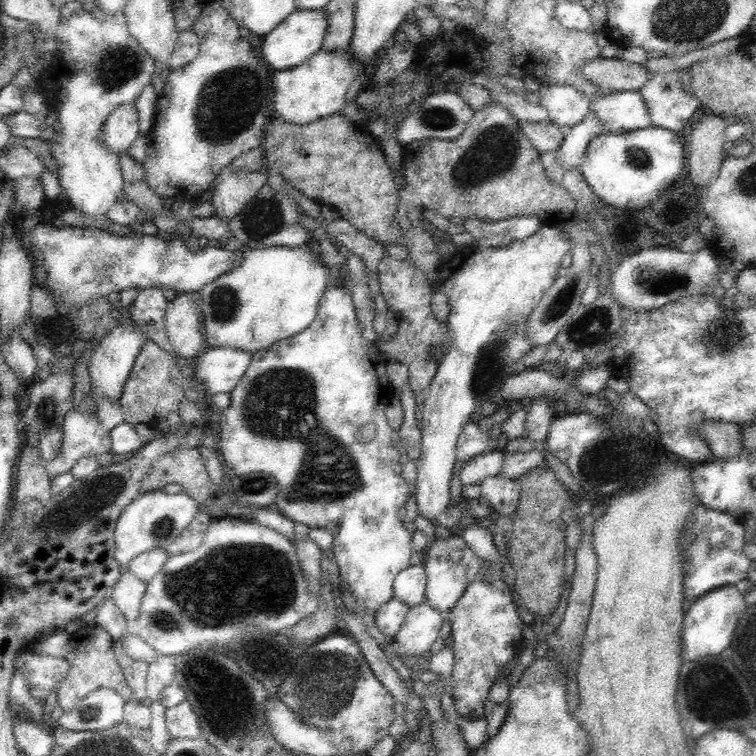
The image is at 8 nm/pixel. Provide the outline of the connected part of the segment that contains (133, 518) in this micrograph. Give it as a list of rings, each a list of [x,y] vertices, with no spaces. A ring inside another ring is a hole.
[[[163,489],[148,491],[133,500],[118,517],[113,535],[114,554],[120,566],[125,569],[136,556],[156,546],[172,549],[172,542],[188,528],[188,524],[200,512],[198,504],[184,490],[178,494],[169,494]]]

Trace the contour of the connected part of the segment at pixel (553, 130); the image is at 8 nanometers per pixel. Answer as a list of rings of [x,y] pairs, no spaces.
[[[552,121],[524,123],[522,130],[540,154],[555,151],[569,133],[569,129],[558,126]]]

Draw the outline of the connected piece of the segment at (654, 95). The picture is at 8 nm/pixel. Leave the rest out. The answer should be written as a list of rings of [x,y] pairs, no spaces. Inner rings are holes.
[[[680,72],[652,75],[639,90],[652,126],[680,132],[699,116],[699,100],[684,91],[679,76]]]

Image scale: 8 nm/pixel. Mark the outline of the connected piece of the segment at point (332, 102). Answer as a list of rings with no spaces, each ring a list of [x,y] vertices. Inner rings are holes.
[[[320,50],[306,62],[272,76],[272,113],[280,115],[286,122],[306,126],[327,116],[340,113],[348,86],[356,78],[357,66],[352,64],[349,52],[327,52]]]

